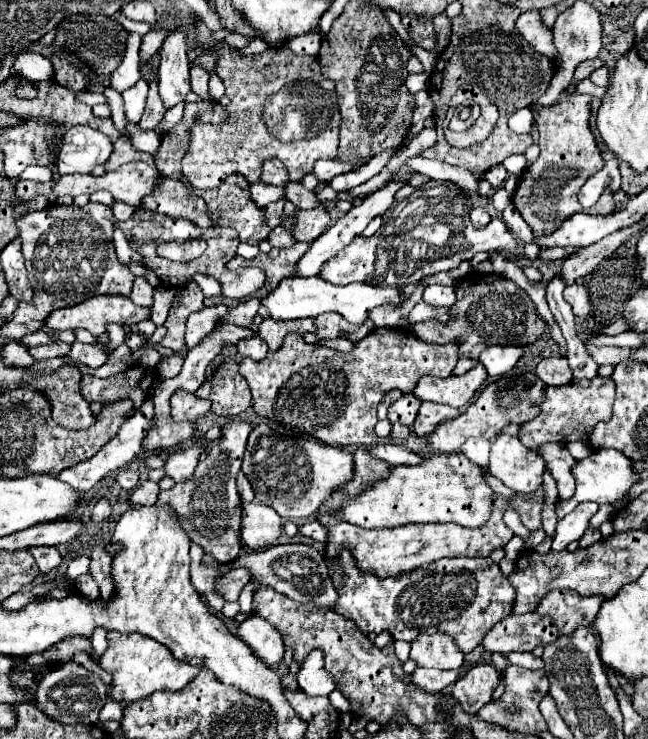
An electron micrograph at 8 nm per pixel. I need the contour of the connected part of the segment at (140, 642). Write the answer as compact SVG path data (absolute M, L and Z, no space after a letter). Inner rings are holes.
M107 632L107 650L101 656L101 668L105 672L113 674L111 698L115 702L141 700L159 690L181 690L201 670L199 666L191 666L187 662L173 658L173 654L169 654L167 646L161 646L157 640L153 640L145 634L137 634L137 632L133 632L133 634Z

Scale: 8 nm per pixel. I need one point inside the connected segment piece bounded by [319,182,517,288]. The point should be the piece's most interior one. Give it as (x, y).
(401, 258)

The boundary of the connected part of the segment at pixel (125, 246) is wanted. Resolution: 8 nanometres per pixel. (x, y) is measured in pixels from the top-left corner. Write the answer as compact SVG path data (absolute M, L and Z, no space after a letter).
M115 228L115 250L117 250L117 256L123 264L129 264L129 262L139 262L141 264L141 256L129 246L127 238L125 238L123 231L120 228Z

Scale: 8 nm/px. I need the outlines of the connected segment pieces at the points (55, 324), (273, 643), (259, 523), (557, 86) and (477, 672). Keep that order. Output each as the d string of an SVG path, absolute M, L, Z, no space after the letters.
M105 296L87 298L85 302L71 306L69 310L55 310L45 318L45 326L53 330L85 328L95 336L105 334L105 324L115 322L123 326L133 326L149 318L149 310L133 304L127 296Z
M249 616L239 624L241 640L253 650L253 654L263 660L267 666L277 668L283 660L283 640L281 634L271 622L261 616Z
M259 502L243 504L241 518L241 542L251 550L263 550L273 546L283 534L283 518L271 508Z
M575 2L571 8L567 8L559 18L555 20L553 26L553 44L557 48L557 58L561 62L561 70L553 76L549 88L545 94L536 102L542 106L550 106L559 101L559 98L565 94L567 84L571 82L571 76L577 68L577 64L597 58L601 50L601 22L599 22L599 10L587 2Z
M491 664L473 666L461 680L453 686L453 698L467 714L477 714L481 706L491 700L493 690L499 684L499 672Z

